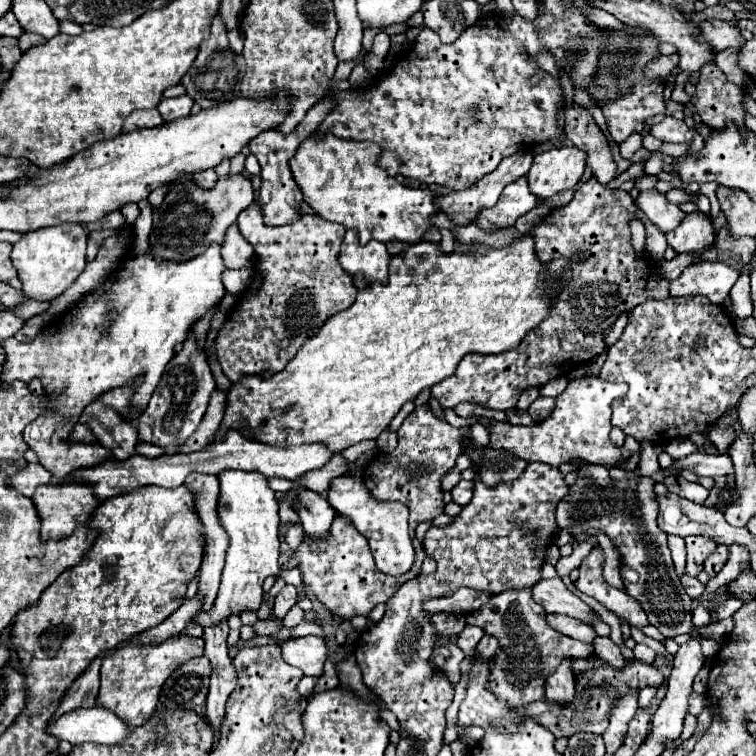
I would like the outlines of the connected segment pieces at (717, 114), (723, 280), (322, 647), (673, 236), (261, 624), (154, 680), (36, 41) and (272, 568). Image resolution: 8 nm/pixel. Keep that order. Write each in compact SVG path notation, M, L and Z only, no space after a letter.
M708 63L700 69L696 93L690 97L690 101L702 123L708 127L722 131L728 121L734 121L740 131L746 131L746 107L742 103L744 91L730 83L714 63Z
M698 263L684 269L684 273L670 283L672 297L704 295L710 303L722 305L738 279L738 271L724 263Z
M308 635L298 639L288 639L281 645L282 657L304 671L304 675L320 677L324 673L324 661L326 661L326 643L320 637Z
M702 213L686 215L684 221L668 233L668 245L676 253L692 253L700 255L706 249L710 249L716 241L716 233L712 229L710 217Z
M275 616L268 620L258 620L254 625L254 631L257 635L271 635L279 631L283 627L283 622L278 620Z
M182 633L172 635L170 639L164 639L158 645L126 641L124 645L112 649L112 653L106 653L106 657L102 659L102 667L100 667L102 685L98 693L98 705L112 709L116 715L120 715L132 725L142 725L158 709L160 689L164 681L176 671L176 667L202 655L204 655L204 639L182 635Z
M22 33L22 37L18 37L18 41L20 41L20 49L28 51L34 45L42 45L46 39L42 35L36 35L36 33Z
M222 471L218 475L220 497L218 497L218 519L230 537L226 567L222 571L222 583L218 597L208 613L198 615L198 625L220 623L230 615L242 611L258 611L262 603L262 583L268 575L280 573L278 565L278 501L270 489L268 479L258 471Z

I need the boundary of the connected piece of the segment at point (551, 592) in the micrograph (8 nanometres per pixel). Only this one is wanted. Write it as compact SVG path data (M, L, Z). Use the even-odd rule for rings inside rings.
M560 577L540 579L536 587L532 587L532 597L546 609L546 613L564 613L586 625L592 625L596 635L610 635L610 627L602 621L602 617L574 593L570 593Z

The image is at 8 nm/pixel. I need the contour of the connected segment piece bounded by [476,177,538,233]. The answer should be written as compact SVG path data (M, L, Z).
M522 177L522 179L516 179L514 183L506 185L498 203L494 207L482 209L476 223L478 223L478 227L482 227L488 233L494 229L500 229L500 227L510 227L510 223L516 223L518 217L522 217L524 213L534 209L536 203L538 203L538 197L534 193L530 193L526 177Z

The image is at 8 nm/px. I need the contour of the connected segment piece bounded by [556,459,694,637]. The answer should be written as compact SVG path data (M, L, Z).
M570 459L570 463L576 465L574 473L578 477L574 485L570 485L568 495L556 507L558 529L566 529L574 539L578 539L582 533L588 533L588 529L602 529L622 553L622 573L632 569L640 575L636 583L624 581L624 585L628 595L640 601L650 625L658 627L664 637L676 637L680 633L692 631L692 599L686 595L676 575L666 543L666 533L656 525L656 481L650 477L642 477L638 481L614 481L604 465L592 465L584 459Z

